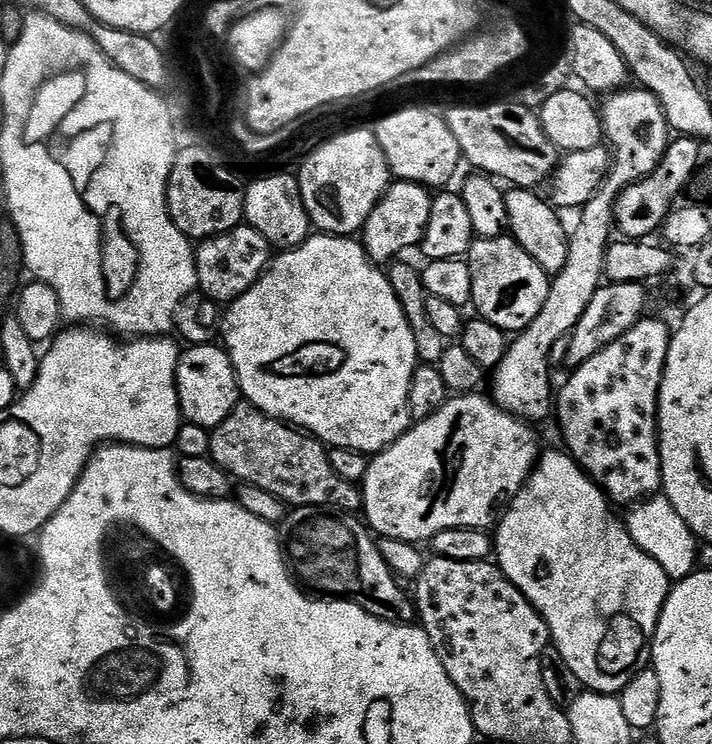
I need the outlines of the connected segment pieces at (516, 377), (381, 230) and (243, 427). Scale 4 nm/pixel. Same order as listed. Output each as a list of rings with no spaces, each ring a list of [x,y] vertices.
[[[628,86],[625,87],[623,90],[613,91],[611,95],[609,95],[605,100],[608,101],[605,102],[604,108],[602,104],[602,119],[604,121],[604,140],[606,141],[607,147],[610,149],[610,167],[608,169],[607,176],[605,176],[604,178],[604,184],[600,187],[600,189],[596,191],[596,193],[594,194],[594,198],[590,198],[590,202],[586,202],[584,204],[584,207],[579,209],[578,216],[580,216],[580,221],[577,222],[576,229],[571,229],[568,238],[566,266],[562,266],[562,270],[558,273],[555,273],[555,275],[551,277],[548,286],[548,293],[546,294],[546,302],[542,305],[542,310],[538,310],[538,318],[534,318],[534,322],[530,322],[530,326],[524,329],[523,332],[519,333],[519,335],[517,335],[515,339],[511,341],[511,343],[509,343],[508,348],[506,349],[506,351],[504,351],[502,362],[500,363],[500,365],[498,365],[498,367],[494,369],[490,376],[490,384],[492,380],[492,392],[490,391],[490,396],[494,403],[496,403],[502,411],[510,412],[512,413],[512,415],[520,417],[520,419],[525,422],[536,422],[532,420],[544,420],[547,418],[547,416],[549,419],[549,417],[553,415],[554,384],[552,388],[552,373],[554,372],[548,362],[548,359],[550,358],[551,346],[554,345],[554,342],[557,342],[558,338],[562,338],[563,336],[571,334],[571,332],[574,330],[574,326],[578,322],[578,318],[582,318],[582,314],[586,314],[586,306],[590,306],[590,298],[594,298],[594,294],[602,286],[602,281],[605,279],[604,259],[606,258],[606,254],[608,253],[608,245],[613,239],[612,232],[614,234],[616,200],[619,198],[621,192],[623,192],[625,188],[628,188],[632,184],[636,184],[640,180],[643,180],[644,177],[651,175],[655,168],[660,164],[660,160],[663,158],[664,151],[667,150],[670,143],[670,129],[668,127],[668,123],[666,122],[666,118],[662,114],[662,110],[660,109],[658,98],[654,98],[654,94],[650,94],[649,92],[644,91],[644,89],[639,86]]]
[[[409,180],[393,183],[362,229],[362,243],[368,251],[368,257],[377,265],[384,266],[403,257],[400,255],[407,248],[412,248],[415,244],[417,247],[423,241],[424,231],[430,222],[433,199],[433,193],[423,184],[415,184]]]
[[[247,402],[237,404],[226,422],[211,429],[211,433],[211,458],[233,481],[241,485],[258,486],[258,490],[274,494],[289,506],[327,508],[349,514],[361,511],[361,489],[334,474],[328,448],[315,436],[307,435],[283,420],[267,416]]]

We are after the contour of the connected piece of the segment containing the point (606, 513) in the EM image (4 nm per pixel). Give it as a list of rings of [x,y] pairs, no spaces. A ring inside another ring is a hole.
[[[545,451],[541,455],[532,470],[532,475],[524,483],[524,487],[511,497],[512,505],[505,512],[503,509],[502,515],[495,525],[497,528],[496,532],[494,531],[494,560],[504,572],[504,577],[510,582],[514,582],[514,586],[518,586],[518,590],[522,590],[525,598],[536,607],[538,614],[546,622],[551,643],[558,650],[558,654],[562,654],[562,658],[566,658],[566,666],[570,666],[570,670],[574,670],[574,674],[578,674],[581,685],[593,692],[619,694],[627,683],[645,667],[646,661],[649,659],[660,611],[670,591],[670,581],[666,570],[662,570],[662,566],[658,566],[658,562],[654,562],[654,558],[650,558],[650,554],[646,554],[636,545],[634,538],[630,538],[625,521],[621,517],[619,520],[612,513],[613,505],[596,483],[588,477],[587,472],[568,455],[567,451],[559,451]]]

